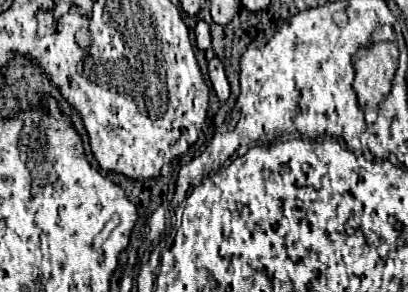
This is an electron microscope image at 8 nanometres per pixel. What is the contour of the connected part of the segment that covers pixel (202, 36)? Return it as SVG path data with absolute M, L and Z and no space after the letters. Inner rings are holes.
M200 20L200 22L196 24L194 34L196 34L196 46L198 46L200 50L208 50L208 48L210 48L210 28L208 28L208 24L206 24L204 20Z

